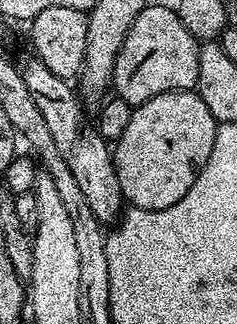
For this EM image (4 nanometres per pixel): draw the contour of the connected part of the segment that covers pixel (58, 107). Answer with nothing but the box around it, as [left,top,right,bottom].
[19,56,123,224]

